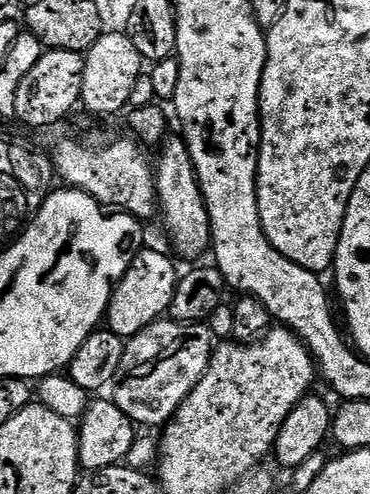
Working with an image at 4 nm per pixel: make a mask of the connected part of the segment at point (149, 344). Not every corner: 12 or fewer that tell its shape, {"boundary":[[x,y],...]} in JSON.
{"boundary":[[159,319],[126,341],[112,400],[165,426],[216,348],[206,323]]}

